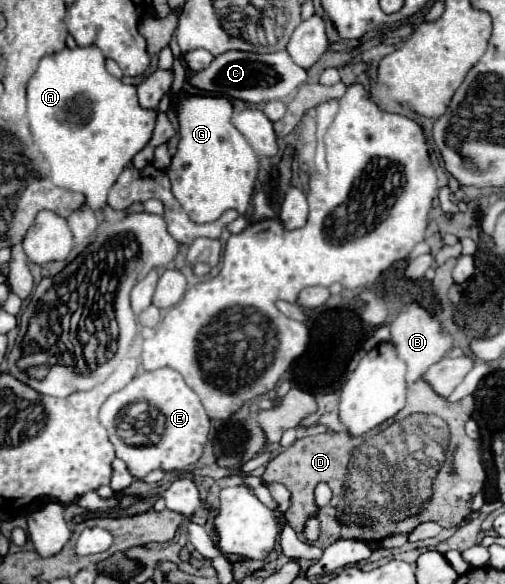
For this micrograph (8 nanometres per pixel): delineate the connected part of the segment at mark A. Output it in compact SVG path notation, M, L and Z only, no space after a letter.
M91 47L63 49L51 57L43 57L37 71L27 83L27 115L31 135L49 163L51 179L57 187L83 193L87 205L99 211L107 205L107 193L121 175L121 171L131 163L133 155L139 153L151 139L155 127L155 111L143 111L137 103L137 89L115 79L105 69L103 53Z

